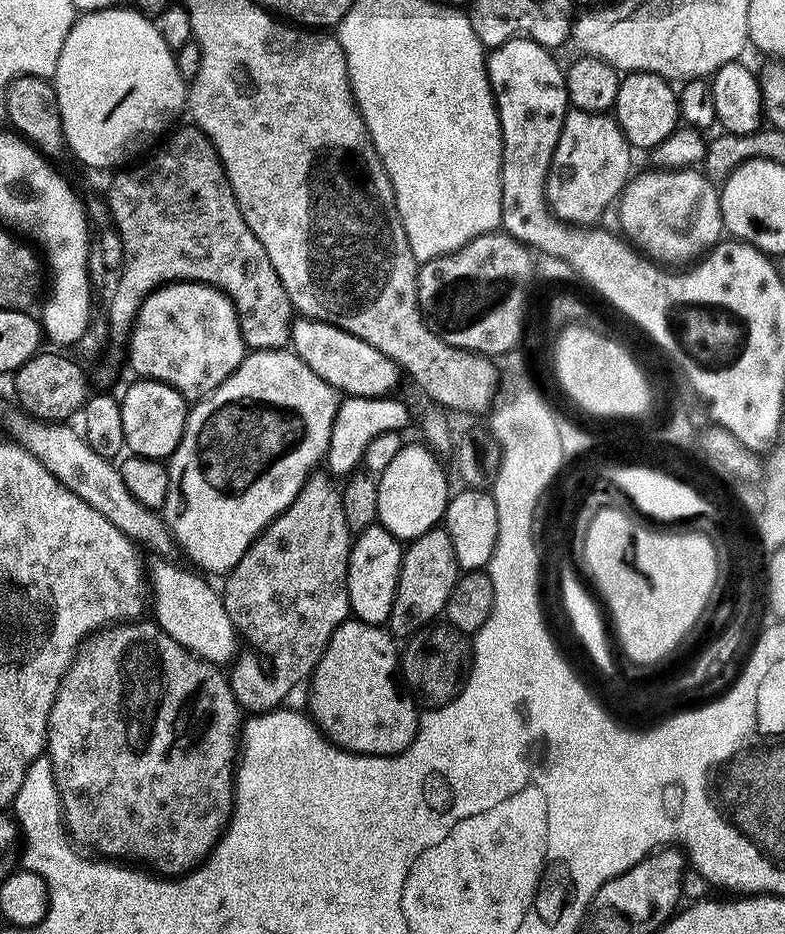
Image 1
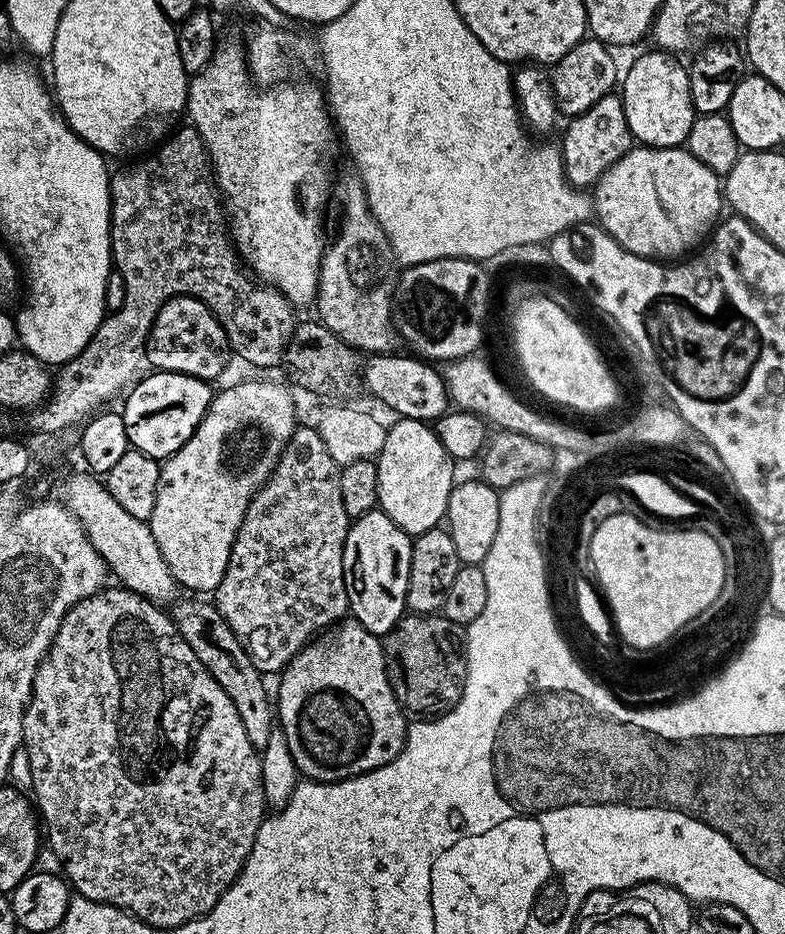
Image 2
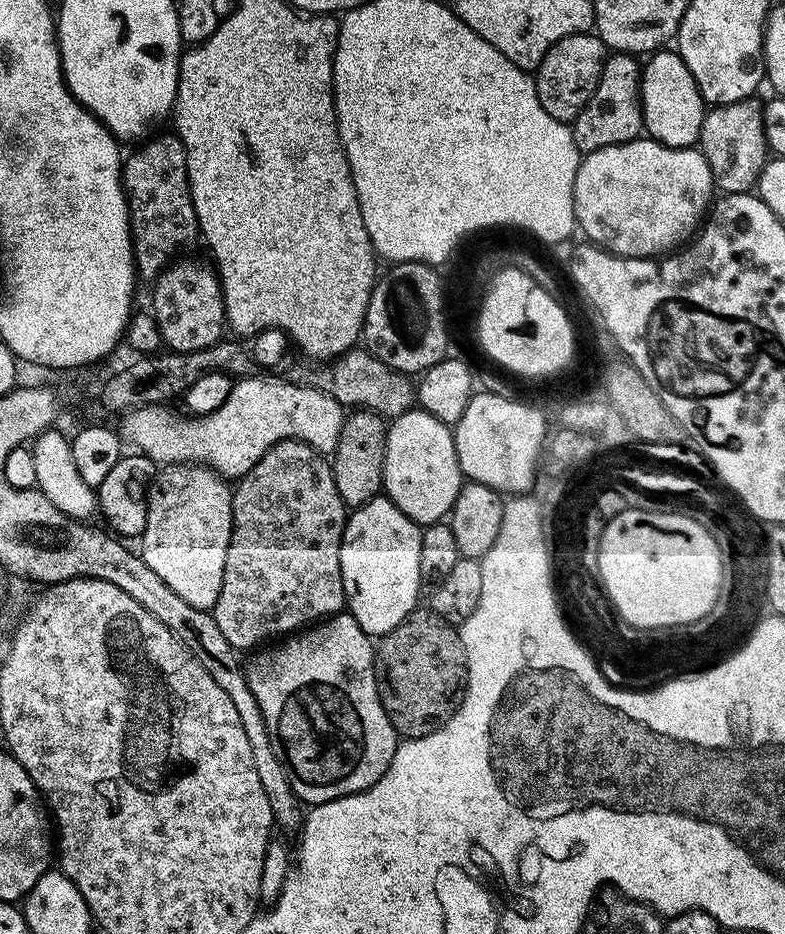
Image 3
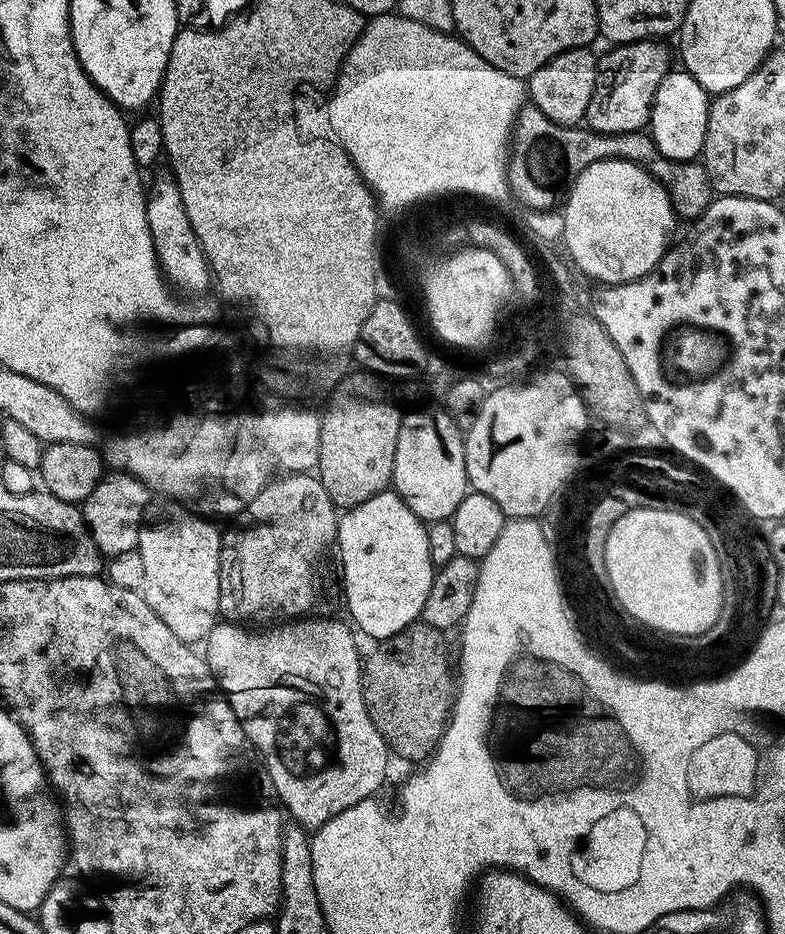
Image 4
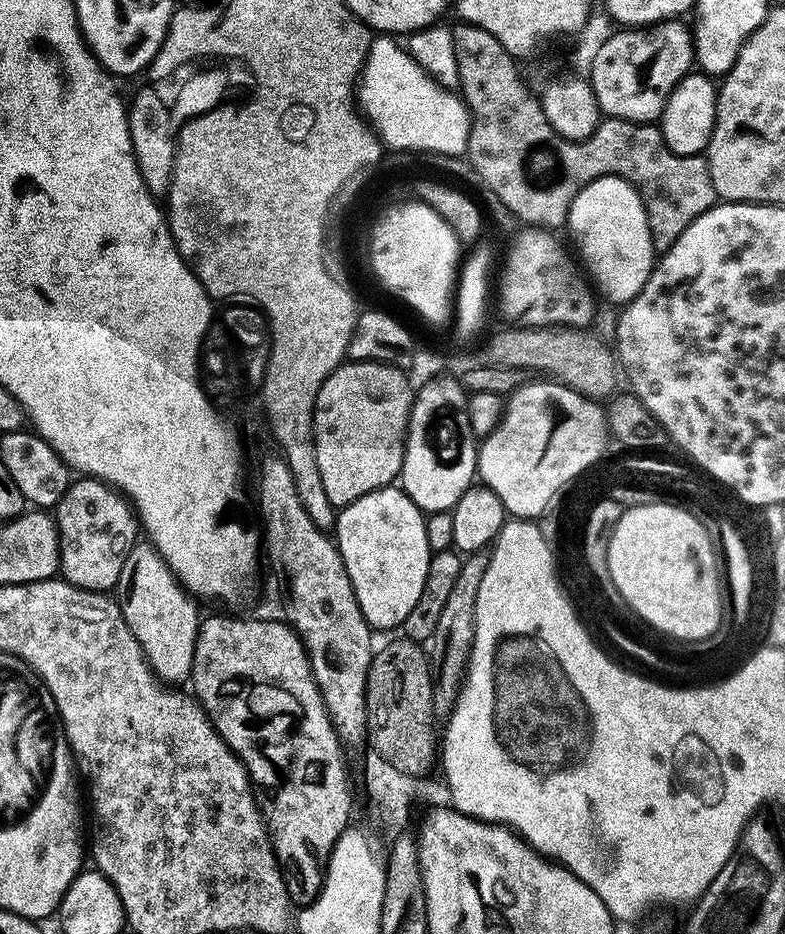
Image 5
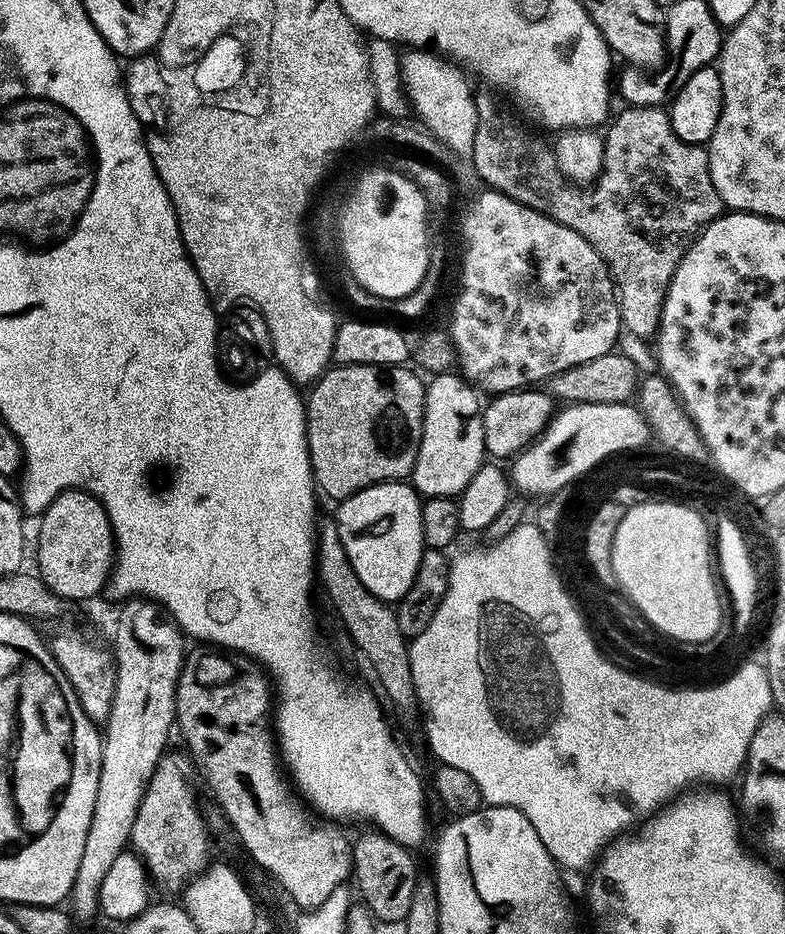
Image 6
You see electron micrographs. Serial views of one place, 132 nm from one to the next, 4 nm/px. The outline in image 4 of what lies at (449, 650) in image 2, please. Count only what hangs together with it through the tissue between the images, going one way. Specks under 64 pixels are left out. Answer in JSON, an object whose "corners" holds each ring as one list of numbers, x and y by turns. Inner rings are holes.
{"corners":[[423,622,379,641,362,664,362,690,370,722,388,743,389,753,424,762,435,752,450,716,454,676,448,673,445,633]]}

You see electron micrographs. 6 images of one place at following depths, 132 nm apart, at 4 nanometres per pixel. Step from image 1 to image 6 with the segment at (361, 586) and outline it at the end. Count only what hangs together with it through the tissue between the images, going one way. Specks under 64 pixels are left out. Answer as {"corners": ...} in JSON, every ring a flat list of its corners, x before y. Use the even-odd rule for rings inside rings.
{"corners":[[389,482,364,488,335,505,334,519,338,526,338,538,342,538,342,546,346,546,346,558,350,558,350,566,354,566,354,574,358,574,362,586,366,586,370,594,382,601,400,601,410,590,418,574,422,554,426,551,422,534,421,503,421,497,411,483]]}

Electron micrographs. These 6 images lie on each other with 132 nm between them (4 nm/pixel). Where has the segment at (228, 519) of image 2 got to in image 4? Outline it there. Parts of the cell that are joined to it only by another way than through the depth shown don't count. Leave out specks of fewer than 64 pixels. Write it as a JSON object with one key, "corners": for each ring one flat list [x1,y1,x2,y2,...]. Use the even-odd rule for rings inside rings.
{"corners":[[152,502,146,509,146,519,140,529,140,537,136,543,140,568,144,571,144,600,166,622,178,638,195,645,210,634,210,630,218,623,220,616,220,537,221,529,215,528,211,519,200,514,187,512,180,502]]}

